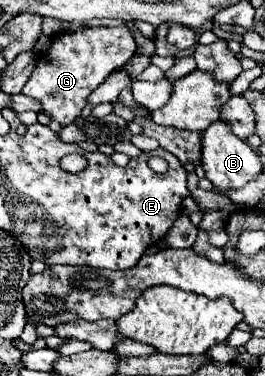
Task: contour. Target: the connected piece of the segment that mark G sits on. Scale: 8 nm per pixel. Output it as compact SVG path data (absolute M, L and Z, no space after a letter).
M126 25L82 27L74 33L60 33L52 39L50 51L44 57L40 57L36 71L30 75L22 93L38 99L44 105L44 111L60 125L68 125L86 107L86 97L112 71L122 69L134 53L136 53L136 41Z

